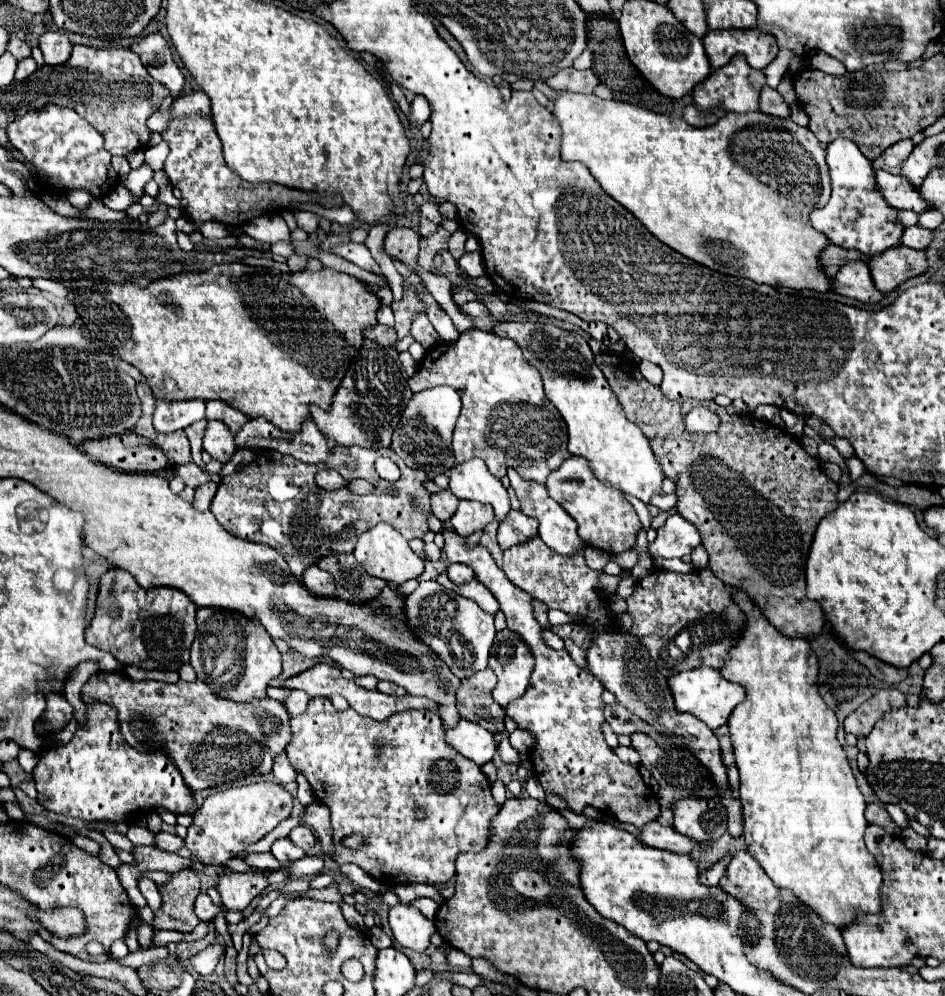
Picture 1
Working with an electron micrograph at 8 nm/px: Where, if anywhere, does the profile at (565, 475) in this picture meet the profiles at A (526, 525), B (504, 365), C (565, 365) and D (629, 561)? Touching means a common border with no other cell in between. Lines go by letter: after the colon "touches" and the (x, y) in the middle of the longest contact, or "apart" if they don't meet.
A: apart
B: touches (556, 468)
C: touches (597, 476)
D: touches (622, 551)

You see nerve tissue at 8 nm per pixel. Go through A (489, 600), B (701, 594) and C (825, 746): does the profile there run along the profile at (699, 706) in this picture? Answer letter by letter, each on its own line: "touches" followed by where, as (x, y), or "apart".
A: apart
B: touches (693, 669)
C: touches (736, 683)

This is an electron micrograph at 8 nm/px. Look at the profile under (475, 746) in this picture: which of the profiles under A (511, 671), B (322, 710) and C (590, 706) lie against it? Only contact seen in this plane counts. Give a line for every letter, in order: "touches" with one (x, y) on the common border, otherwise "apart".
A: apart
B: touches (458, 750)
C: apart

